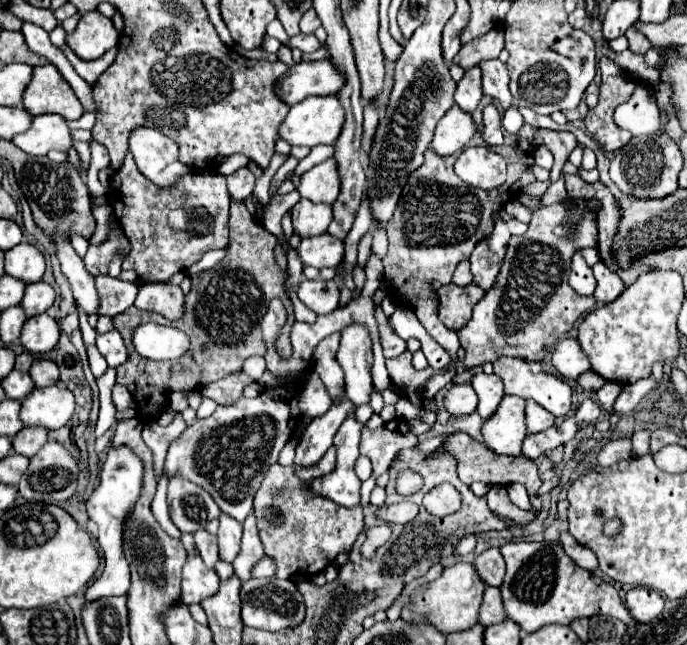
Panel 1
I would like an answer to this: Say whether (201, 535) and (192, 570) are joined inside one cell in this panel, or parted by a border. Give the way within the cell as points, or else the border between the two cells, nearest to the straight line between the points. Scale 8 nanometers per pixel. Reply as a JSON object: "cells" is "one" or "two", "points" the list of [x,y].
{"cells":"two","points":[[193,533],[197,553],[200,553],[200,556],[202,557],[202,560],[205,562],[206,566],[209,566],[210,568],[214,569]]}

